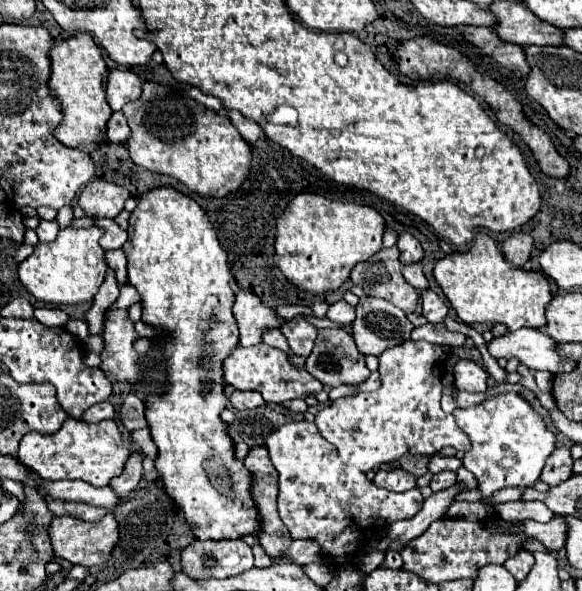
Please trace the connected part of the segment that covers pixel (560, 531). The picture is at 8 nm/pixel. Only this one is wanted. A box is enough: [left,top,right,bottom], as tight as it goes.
[496,519,564,553]

